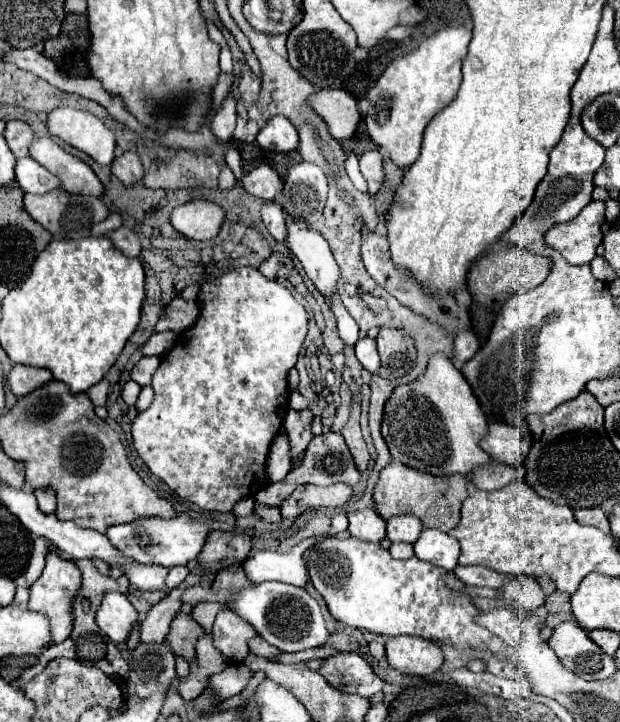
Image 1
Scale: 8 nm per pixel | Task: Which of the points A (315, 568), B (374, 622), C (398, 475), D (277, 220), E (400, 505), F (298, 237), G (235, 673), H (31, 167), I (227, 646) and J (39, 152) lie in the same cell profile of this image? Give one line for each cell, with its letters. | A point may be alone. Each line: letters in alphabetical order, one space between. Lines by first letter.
A B
C E
D
F
G
H
I
J

